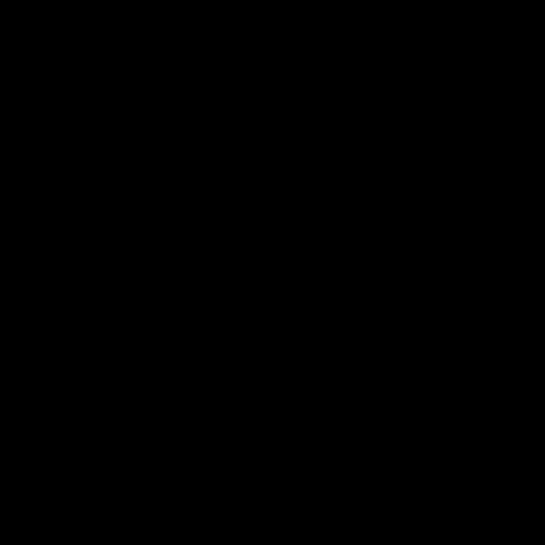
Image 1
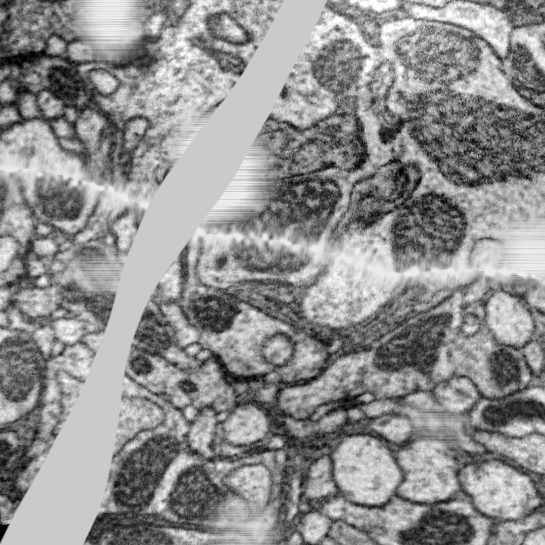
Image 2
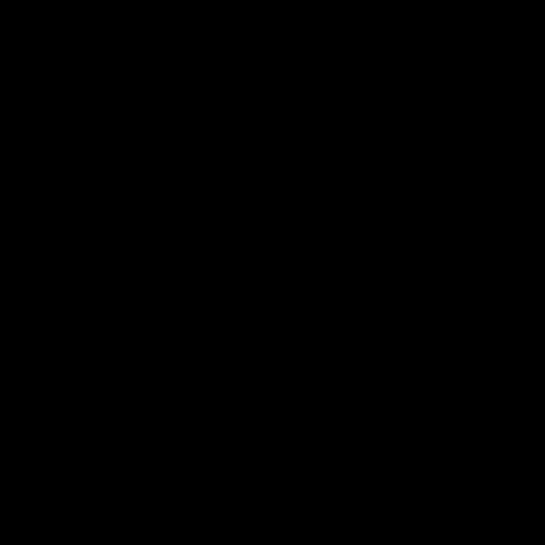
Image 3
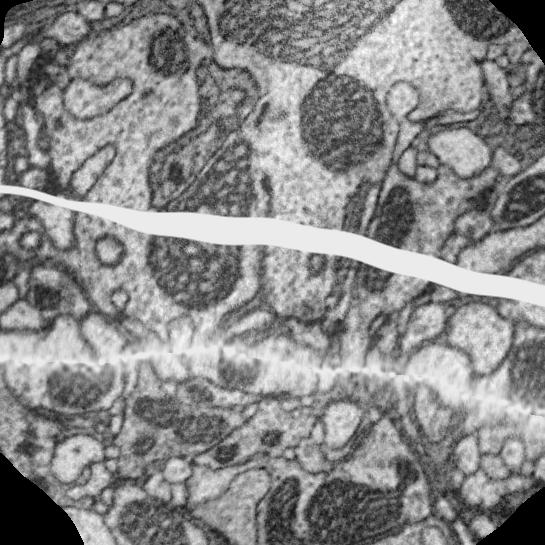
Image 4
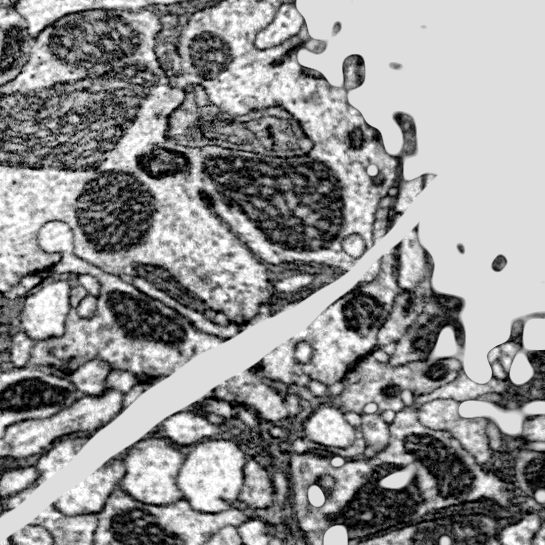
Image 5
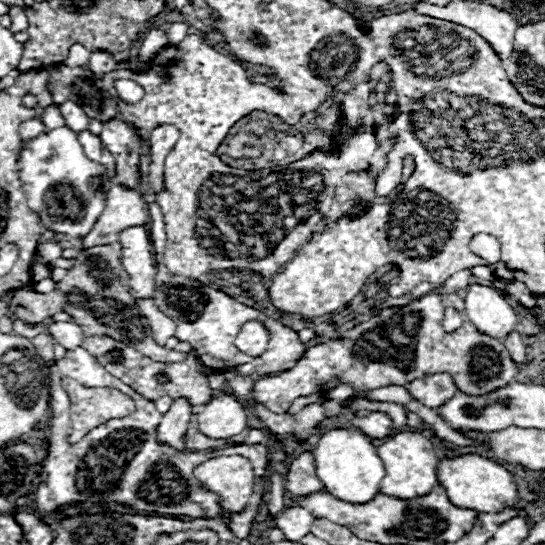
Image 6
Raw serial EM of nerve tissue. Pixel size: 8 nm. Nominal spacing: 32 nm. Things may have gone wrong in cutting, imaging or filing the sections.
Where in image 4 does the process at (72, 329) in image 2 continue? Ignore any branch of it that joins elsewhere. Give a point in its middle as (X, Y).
(179, 469)

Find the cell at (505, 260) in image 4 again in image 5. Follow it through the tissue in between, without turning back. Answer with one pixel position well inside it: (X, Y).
(21, 440)

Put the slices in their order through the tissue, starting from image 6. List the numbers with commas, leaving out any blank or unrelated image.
6, 2, 5, 4

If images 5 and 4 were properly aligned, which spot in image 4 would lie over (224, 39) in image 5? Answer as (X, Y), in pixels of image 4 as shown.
(146, 51)

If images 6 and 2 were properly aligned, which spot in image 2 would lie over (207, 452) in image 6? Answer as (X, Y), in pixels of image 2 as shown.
(232, 460)

